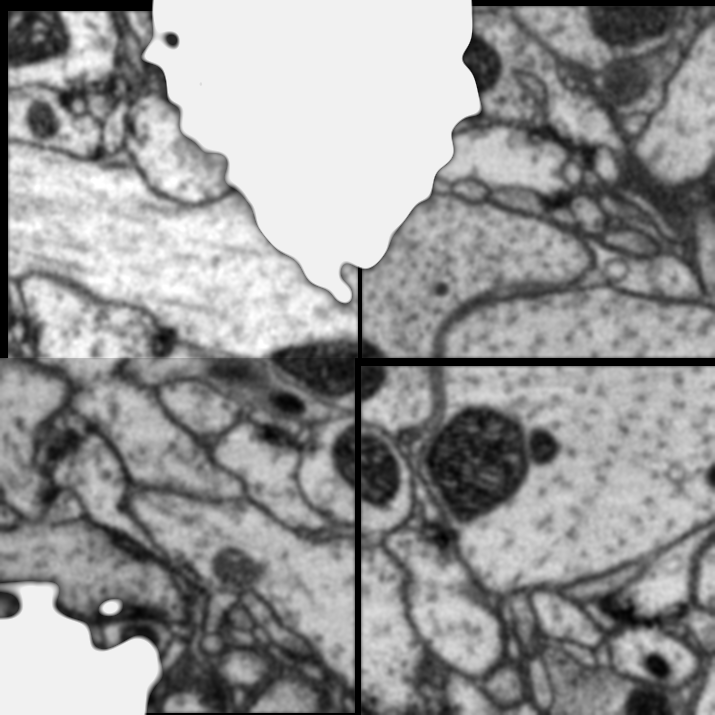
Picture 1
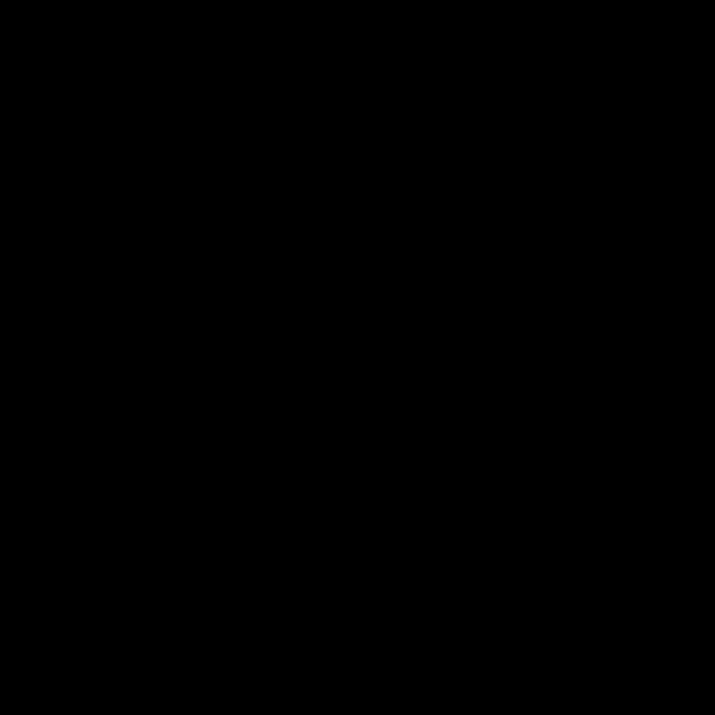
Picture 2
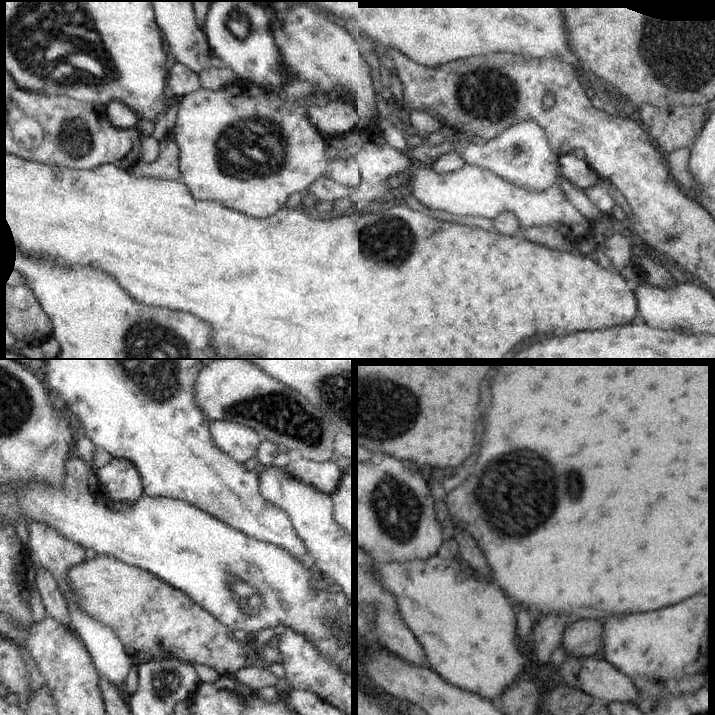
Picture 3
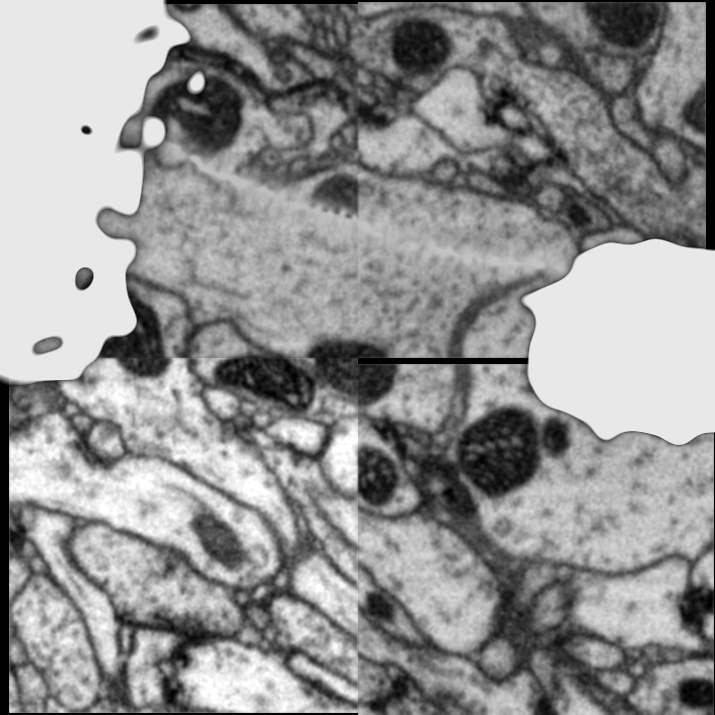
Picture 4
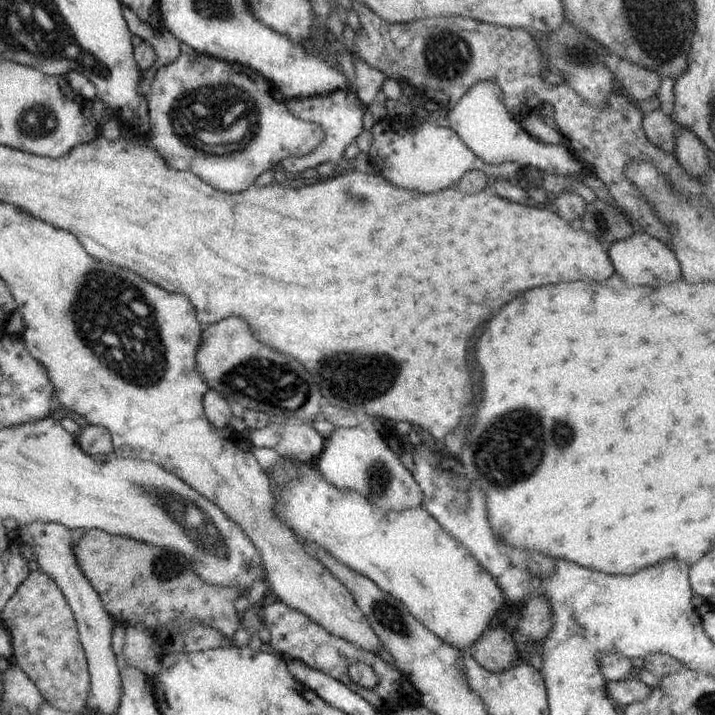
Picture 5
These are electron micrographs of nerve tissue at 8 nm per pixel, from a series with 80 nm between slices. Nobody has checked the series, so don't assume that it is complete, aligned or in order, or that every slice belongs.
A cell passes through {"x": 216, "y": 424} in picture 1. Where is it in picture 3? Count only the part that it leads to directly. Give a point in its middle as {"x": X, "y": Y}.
{"x": 241, "y": 443}

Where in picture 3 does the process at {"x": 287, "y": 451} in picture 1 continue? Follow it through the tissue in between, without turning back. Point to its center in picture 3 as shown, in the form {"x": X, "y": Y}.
{"x": 335, "y": 553}

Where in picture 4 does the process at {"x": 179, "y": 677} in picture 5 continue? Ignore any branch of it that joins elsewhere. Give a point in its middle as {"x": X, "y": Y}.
{"x": 222, "y": 677}

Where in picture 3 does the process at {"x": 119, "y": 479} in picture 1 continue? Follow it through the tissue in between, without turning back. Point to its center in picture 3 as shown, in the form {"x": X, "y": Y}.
{"x": 119, "y": 481}

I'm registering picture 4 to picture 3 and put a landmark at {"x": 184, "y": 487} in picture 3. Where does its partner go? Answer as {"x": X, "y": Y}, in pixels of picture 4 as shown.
{"x": 171, "y": 453}

